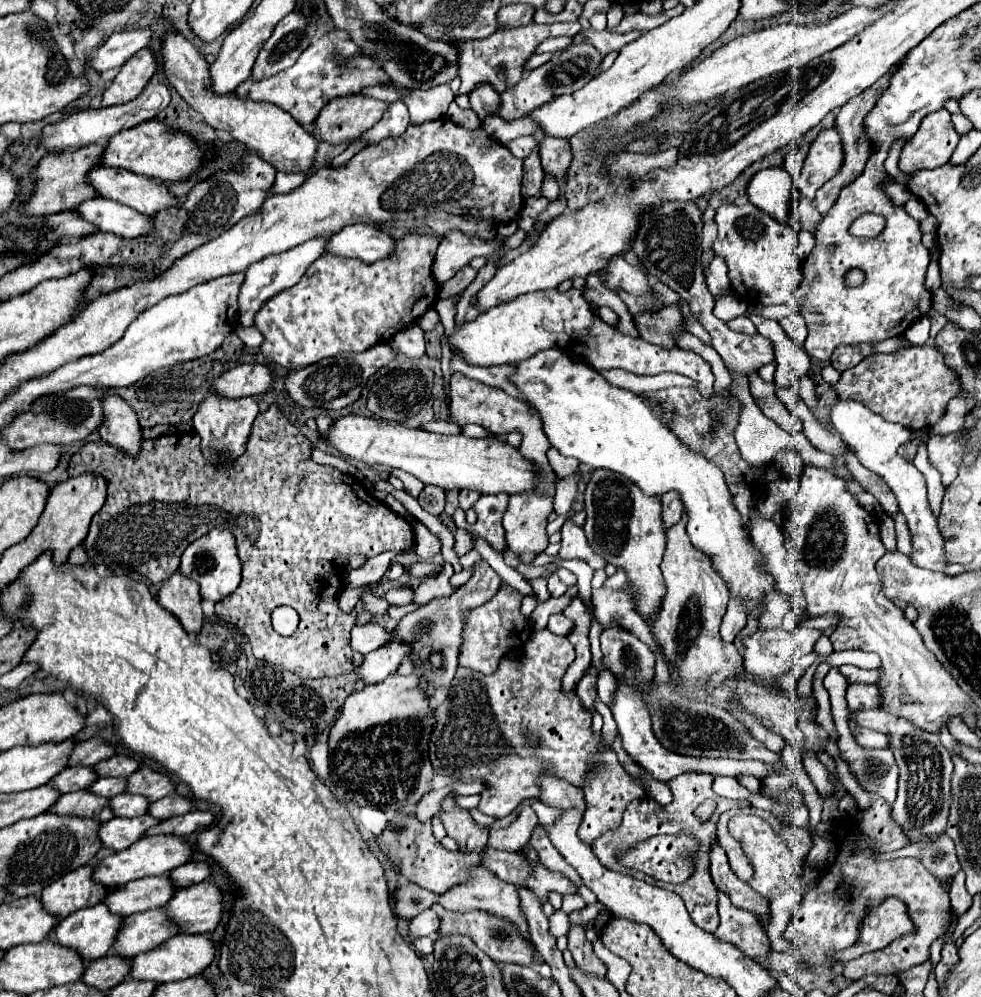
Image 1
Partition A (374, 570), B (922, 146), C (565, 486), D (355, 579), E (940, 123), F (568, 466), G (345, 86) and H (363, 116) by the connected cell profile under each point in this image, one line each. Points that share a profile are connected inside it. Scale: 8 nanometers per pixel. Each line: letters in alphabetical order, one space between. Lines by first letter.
A D
B E
C
F
G
H

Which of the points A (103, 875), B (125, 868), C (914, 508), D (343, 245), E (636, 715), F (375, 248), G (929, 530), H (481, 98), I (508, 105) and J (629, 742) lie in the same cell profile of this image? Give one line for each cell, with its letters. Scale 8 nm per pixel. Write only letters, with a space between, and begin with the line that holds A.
A B
C G
D F
E J
H
I

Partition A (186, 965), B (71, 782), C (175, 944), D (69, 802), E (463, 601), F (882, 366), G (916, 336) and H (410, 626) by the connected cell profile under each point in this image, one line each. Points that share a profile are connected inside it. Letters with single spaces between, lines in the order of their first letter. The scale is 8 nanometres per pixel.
A C
B
D
E H
F
G

